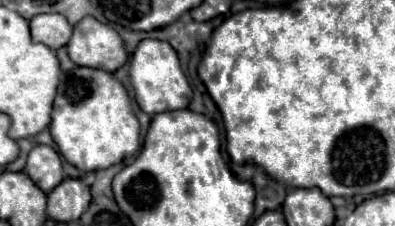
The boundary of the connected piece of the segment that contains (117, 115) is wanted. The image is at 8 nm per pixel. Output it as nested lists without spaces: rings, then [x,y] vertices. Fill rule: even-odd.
[[[76,67],[66,73],[54,101],[50,135],[62,157],[80,171],[108,169],[140,149],[140,123],[124,85],[108,71]]]

